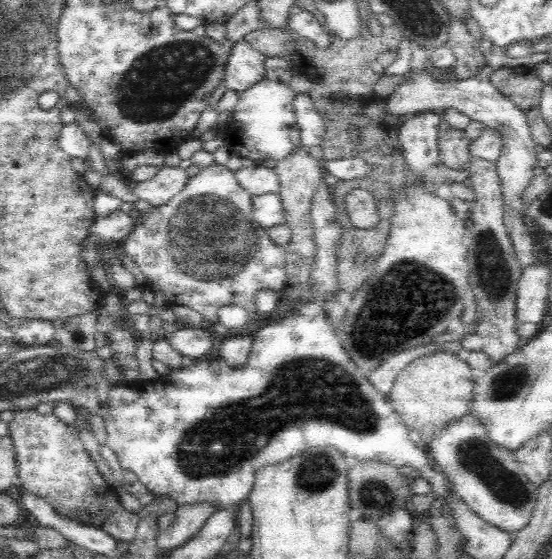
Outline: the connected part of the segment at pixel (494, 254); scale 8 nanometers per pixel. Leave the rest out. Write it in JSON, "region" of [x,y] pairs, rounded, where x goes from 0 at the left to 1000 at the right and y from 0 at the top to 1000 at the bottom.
{"region":[[[851,281],[855,338],[861,343],[861,361],[855,363],[855,388],[848,395],[855,408],[857,428],[844,454],[848,469],[850,508],[861,530],[864,555],[875,556],[871,576],[835,605],[841,633],[861,628],[875,630],[899,653],[918,635],[942,626],[940,599],[935,596],[935,522],[938,504],[949,485],[933,458],[920,413],[913,399],[911,356],[908,351],[906,320],[900,293]]]}

